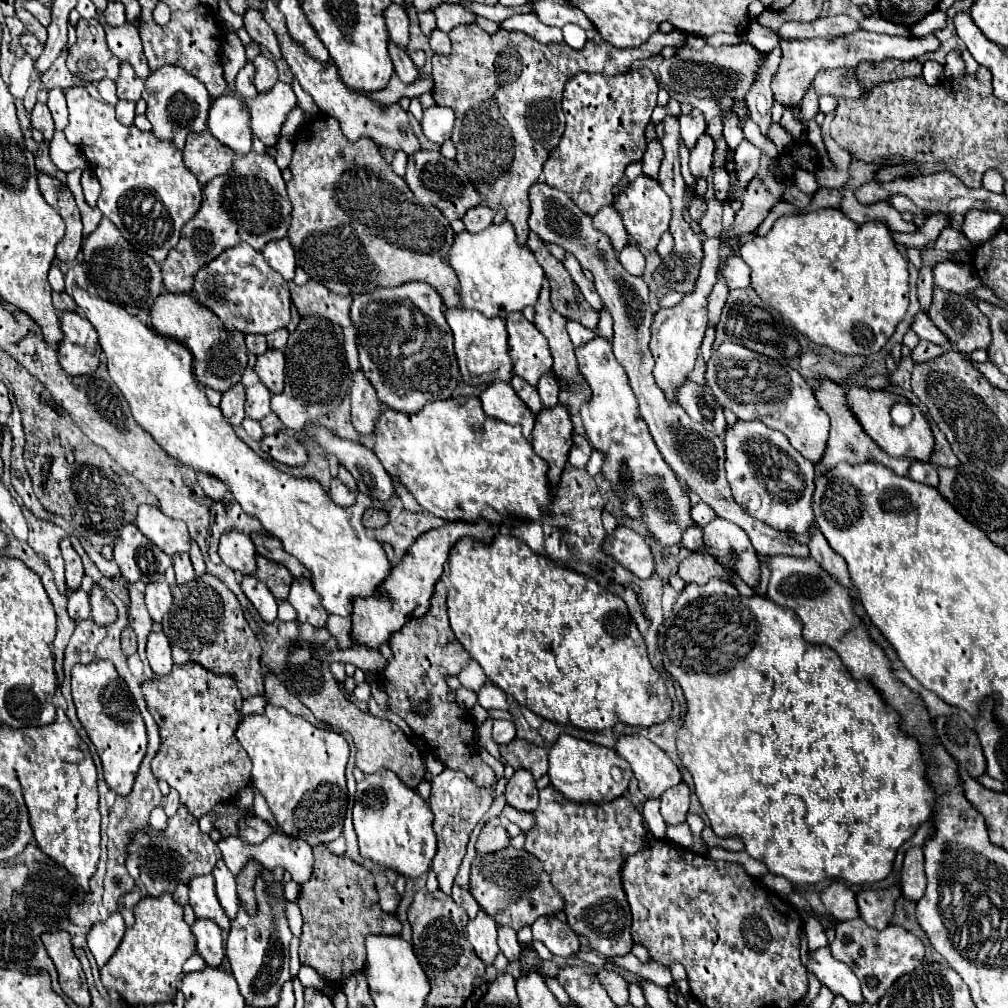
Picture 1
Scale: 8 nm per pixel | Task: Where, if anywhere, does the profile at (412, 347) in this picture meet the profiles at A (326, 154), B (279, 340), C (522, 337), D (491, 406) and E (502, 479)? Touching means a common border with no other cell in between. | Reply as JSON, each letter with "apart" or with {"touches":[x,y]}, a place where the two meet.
{"A":{"touches":[402,285]},"B":"apart","C":"apart","D":"apart","E":{"touches":[420,409]}}

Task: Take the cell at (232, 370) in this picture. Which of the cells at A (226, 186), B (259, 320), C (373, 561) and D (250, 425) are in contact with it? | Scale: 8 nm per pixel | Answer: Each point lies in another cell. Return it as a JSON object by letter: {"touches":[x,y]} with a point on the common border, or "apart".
{"A":{"touches":[176,293]},"B":{"touches":[215,315]},"C":{"touches":[185,347]},"D":"apart"}

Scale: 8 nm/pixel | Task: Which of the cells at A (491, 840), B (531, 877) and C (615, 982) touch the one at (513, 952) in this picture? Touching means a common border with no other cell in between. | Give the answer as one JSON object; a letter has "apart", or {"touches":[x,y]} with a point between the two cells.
{"A":"apart","B":{"touches":[508,926]},"C":"apart"}

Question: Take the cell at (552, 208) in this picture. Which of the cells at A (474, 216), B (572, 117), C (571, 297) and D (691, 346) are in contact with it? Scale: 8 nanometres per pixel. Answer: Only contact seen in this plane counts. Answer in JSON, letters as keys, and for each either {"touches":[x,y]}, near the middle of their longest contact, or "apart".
{"A":"apart","B":{"touches":[569,197]},"C":{"touches":[538,236]},"D":{"touches":[654,363]}}

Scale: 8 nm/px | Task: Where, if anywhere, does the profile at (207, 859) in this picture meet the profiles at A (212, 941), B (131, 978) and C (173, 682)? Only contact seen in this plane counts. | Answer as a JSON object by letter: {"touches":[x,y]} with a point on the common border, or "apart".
{"A":"apart","B":{"touches":[160,895]},"C":{"touches":[189,811]}}

